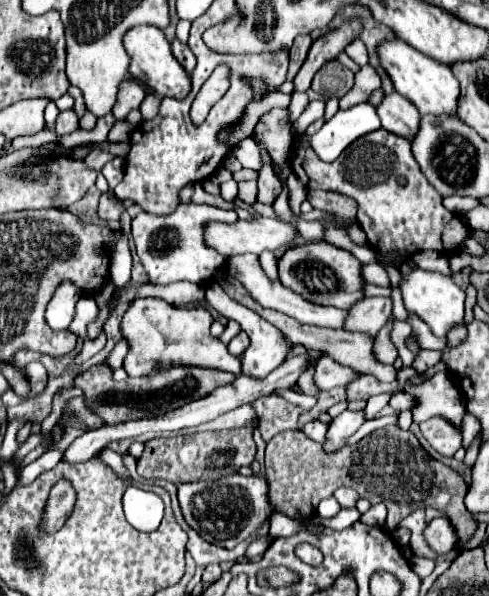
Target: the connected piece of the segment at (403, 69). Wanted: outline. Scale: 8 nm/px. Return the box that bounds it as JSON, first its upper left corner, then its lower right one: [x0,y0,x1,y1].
[379,38,461,116]

